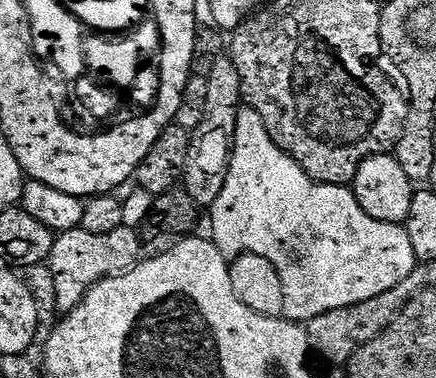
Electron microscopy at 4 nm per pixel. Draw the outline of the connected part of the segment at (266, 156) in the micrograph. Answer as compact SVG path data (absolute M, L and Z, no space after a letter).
M247 105L241 106L236 113L236 137L232 141L232 158L228 160L228 172L220 194L211 200L210 206L212 206L212 232L210 232L212 242L229 261L237 259L240 255L266 257L266 261L270 261L270 265L274 265L274 269L278 269L278 277L282 277L284 315L293 323L304 325L314 317L322 317L322 313L330 313L330 309L346 309L350 305L370 301L370 297L378 297L382 293L386 293L386 289L394 289L394 285L402 285L402 281L406 281L406 277L410 277L410 273L418 265L414 257L414 249L410 245L407 226L374 221L370 217L370 213L366 213L366 209L362 209L362 205L358 205L356 194L352 191L351 186L335 187L329 183L315 183L286 152L278 149L278 145L274 145L270 133L266 133L266 125L262 125L262 117L258 117L256 110Z

